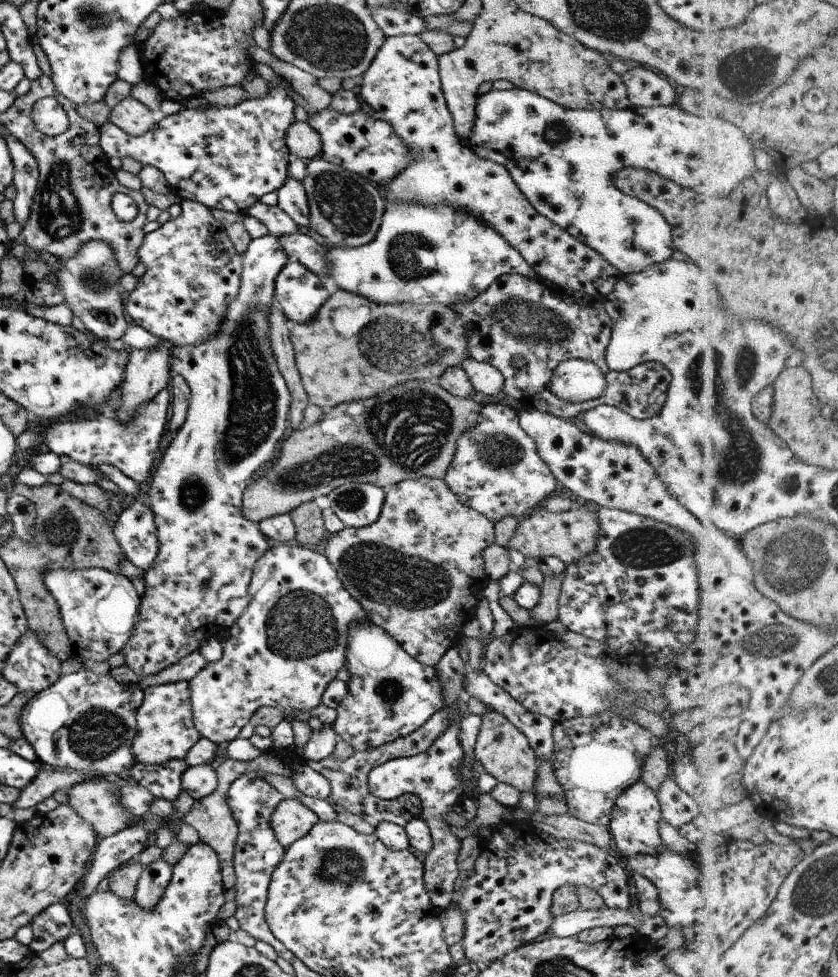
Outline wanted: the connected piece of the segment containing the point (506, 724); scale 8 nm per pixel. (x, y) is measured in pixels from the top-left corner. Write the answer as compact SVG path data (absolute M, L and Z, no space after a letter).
M489 710L481 716L481 725L474 743L474 758L483 766L489 776L497 782L505 782L519 794L533 792L538 763L533 749L522 732L513 726L503 715Z

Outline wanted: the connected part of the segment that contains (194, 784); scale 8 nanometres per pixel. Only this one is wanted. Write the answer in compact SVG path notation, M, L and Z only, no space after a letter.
M214 765L187 767L180 774L180 790L194 801L207 796L216 787Z

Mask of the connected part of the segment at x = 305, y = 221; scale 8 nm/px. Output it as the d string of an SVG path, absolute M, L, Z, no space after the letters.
M287 178L276 190L277 206L300 227L309 227L309 207L303 185L296 180Z

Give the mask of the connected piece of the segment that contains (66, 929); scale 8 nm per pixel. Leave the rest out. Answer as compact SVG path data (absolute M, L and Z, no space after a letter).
M53 903L38 912L29 924L33 938L28 944L33 953L49 948L54 942L67 938L72 930L72 920L69 918L64 904Z

